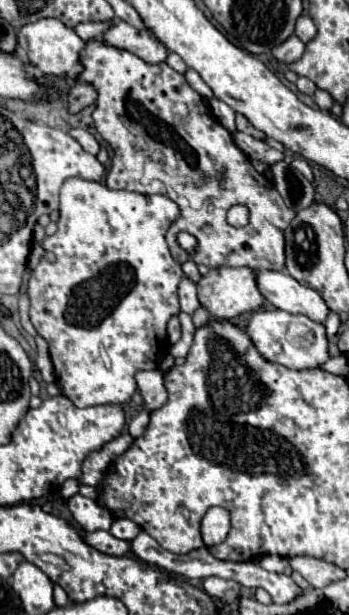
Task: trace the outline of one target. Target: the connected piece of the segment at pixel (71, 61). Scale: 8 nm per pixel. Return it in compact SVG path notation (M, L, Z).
M51 18L51 20L39 20L35 24L27 24L19 30L17 40L19 40L19 44L17 44L19 52L47 76L79 78L79 74L83 72L79 52L83 50L85 42L71 28L63 26L63 22L59 22L59 20Z

